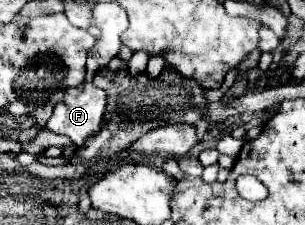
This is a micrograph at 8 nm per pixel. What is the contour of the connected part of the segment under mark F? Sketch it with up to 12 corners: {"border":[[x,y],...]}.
{"border":[[68,87],[46,129],[80,147],[100,131],[106,93]]}

